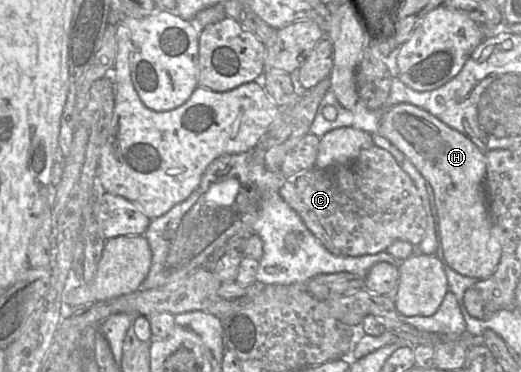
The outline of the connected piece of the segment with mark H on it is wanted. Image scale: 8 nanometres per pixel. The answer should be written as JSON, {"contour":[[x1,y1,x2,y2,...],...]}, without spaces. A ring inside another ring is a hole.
{"contour":[[400,103,383,109,378,134,386,138,416,167,434,191,439,219,442,249,445,261,457,273,478,280,488,278,496,269,501,257,501,244,489,218,484,179,486,175,485,153,470,139,449,127,428,111,408,103]]}

